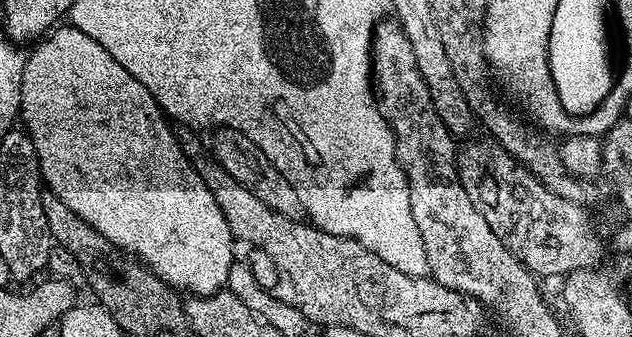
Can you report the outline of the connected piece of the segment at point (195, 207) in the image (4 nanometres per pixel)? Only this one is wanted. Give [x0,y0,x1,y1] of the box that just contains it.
[18,25,234,295]

